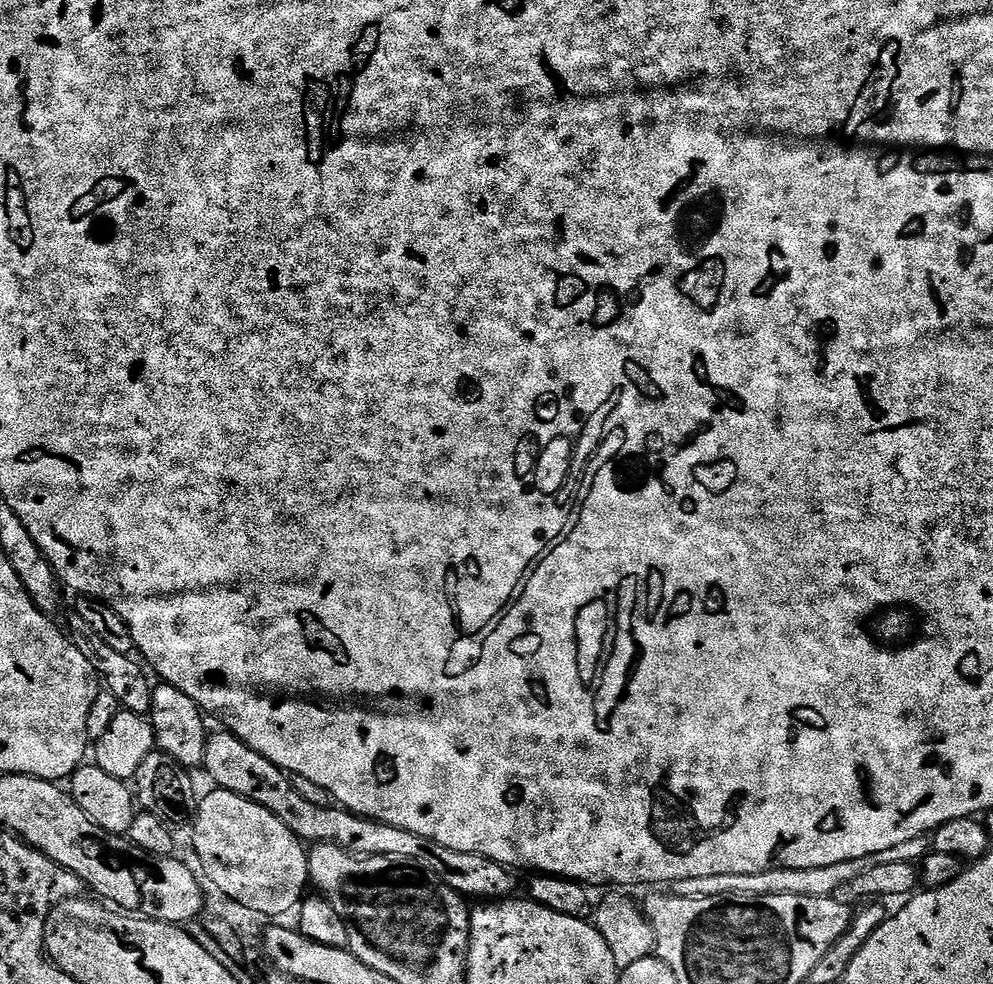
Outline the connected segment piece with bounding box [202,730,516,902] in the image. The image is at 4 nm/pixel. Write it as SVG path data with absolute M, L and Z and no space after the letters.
M219 731L209 735L206 758L202 765L203 771L208 771L209 778L213 780L213 785L270 810L270 814L274 814L274 818L278 818L278 822L289 828L301 842L312 846L337 844L342 850L353 852L356 856L391 856L431 874L465 898L473 896L476 902L499 902L515 893L512 892L516 888L516 880L512 877L515 875L505 865L490 858L450 850L450 846L422 838L422 834L410 834L410 830L398 830L398 826L368 820L347 808L314 806L314 802L298 794L293 777L274 766L270 758L262 758L262 754L250 750L250 746L243 744L231 732Z

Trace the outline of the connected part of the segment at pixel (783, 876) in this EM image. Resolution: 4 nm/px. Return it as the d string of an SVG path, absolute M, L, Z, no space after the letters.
M928 836L910 838L910 842L902 842L894 846L894 850L882 850L882 854L874 854L866 858L858 858L854 862L838 862L838 866L818 866L818 870L770 870L766 874L714 874L710 878L690 878L674 885L678 896L769 896L770 894L802 894L803 896L836 896L839 888L847 889L858 878L858 874L866 874L874 866L882 866L882 862L906 862L916 864L932 851L932 842Z

